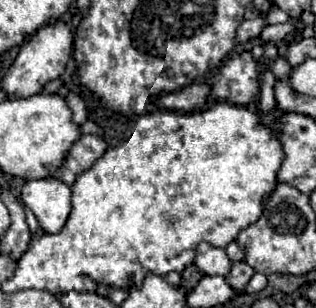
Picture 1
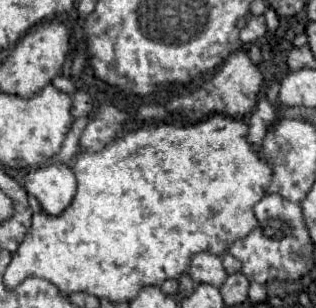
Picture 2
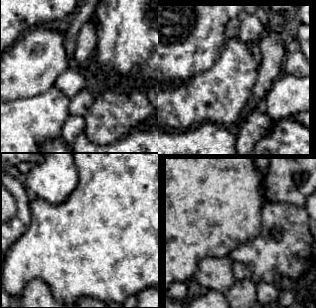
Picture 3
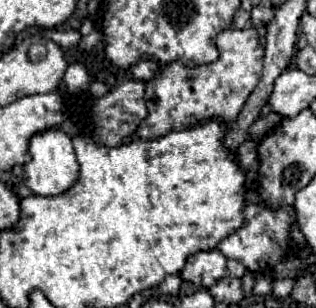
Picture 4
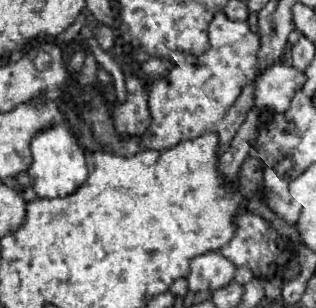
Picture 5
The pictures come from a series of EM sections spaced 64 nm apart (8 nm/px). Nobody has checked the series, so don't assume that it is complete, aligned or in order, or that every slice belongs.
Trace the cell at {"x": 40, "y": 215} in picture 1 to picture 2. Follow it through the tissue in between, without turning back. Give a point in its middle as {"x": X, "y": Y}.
{"x": 54, "y": 186}

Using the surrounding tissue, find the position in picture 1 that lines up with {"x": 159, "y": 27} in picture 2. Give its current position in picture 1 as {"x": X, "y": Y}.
{"x": 155, "y": 37}

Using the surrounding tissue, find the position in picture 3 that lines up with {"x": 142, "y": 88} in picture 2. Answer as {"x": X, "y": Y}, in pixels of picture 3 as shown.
{"x": 143, "y": 86}

